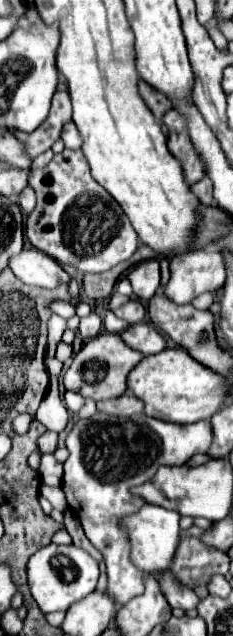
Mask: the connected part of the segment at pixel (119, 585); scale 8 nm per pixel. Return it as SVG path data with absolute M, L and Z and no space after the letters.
M97 412L89 420L79 420L69 432L65 444L69 458L65 462L63 492L73 508L71 512L81 522L89 542L103 554L107 564L107 590L117 608L127 604L133 596L143 592L143 572L133 566L129 558L129 544L125 532L119 528L119 520L137 512L145 502L129 492L131 486L139 486L157 472L159 466L181 466L193 454L207 452L213 432L209 420L193 424L173 424L145 414L131 418L117 418Z

